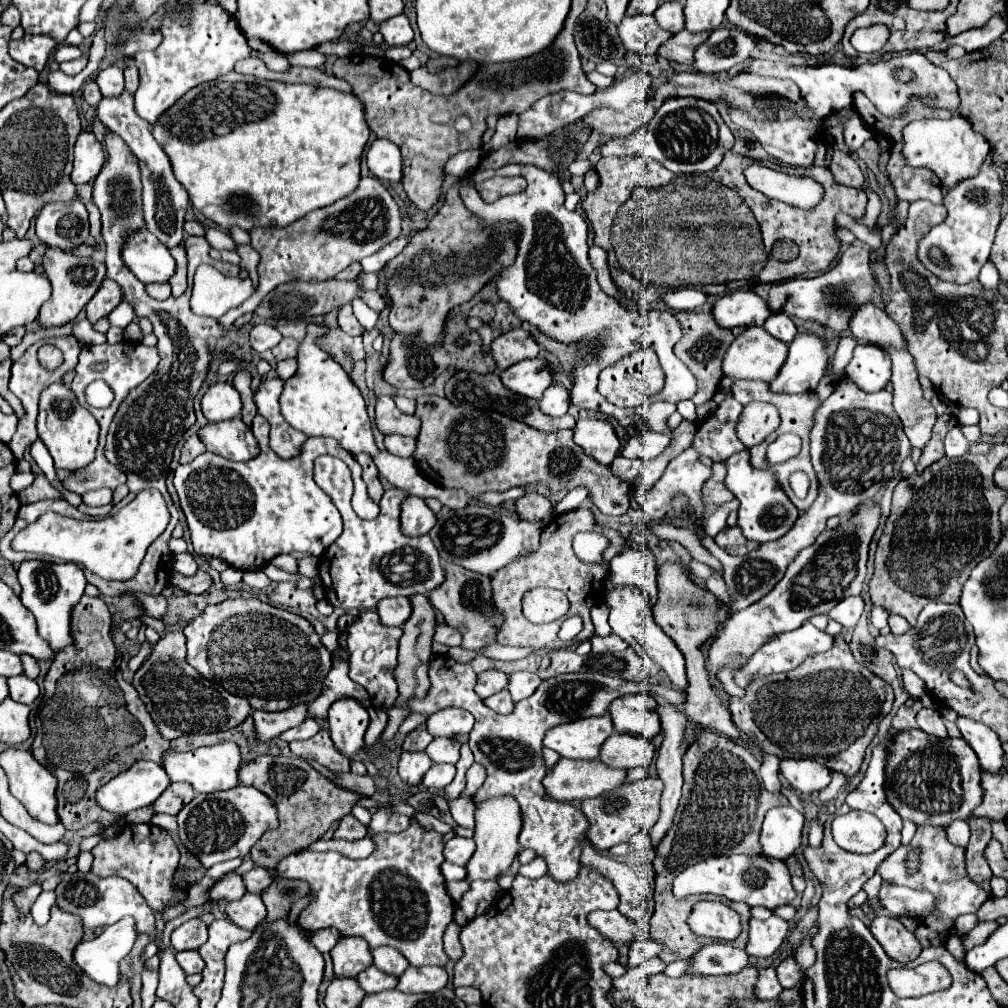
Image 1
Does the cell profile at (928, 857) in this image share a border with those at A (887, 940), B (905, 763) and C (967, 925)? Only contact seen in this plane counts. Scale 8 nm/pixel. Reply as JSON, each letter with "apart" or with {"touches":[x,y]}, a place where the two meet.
{"A":{"touches":[917,939]},"B":{"touches":[931,826]},"C":{"touches":[962,914]}}

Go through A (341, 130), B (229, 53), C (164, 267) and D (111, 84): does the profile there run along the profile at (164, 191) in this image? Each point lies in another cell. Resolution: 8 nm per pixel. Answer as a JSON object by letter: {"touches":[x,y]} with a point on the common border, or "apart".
{"A":{"touches":[171,166]},"B":{"touches":[138,114]},"C":{"touches":[156,237]},"D":{"touches":[115,97]}}

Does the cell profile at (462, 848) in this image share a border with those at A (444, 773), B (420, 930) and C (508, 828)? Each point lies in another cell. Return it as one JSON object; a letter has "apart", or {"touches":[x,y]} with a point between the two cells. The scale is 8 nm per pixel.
{"A":"apart","B":{"touches":[442,852]},"C":{"touches":[472,852]}}

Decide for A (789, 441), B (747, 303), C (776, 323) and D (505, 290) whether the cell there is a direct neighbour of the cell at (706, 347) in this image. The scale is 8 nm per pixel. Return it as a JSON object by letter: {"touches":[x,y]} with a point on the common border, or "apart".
{"A":"apart","B":{"touches":[722,326]},"C":"apart","D":{"touches":[679,359]}}

